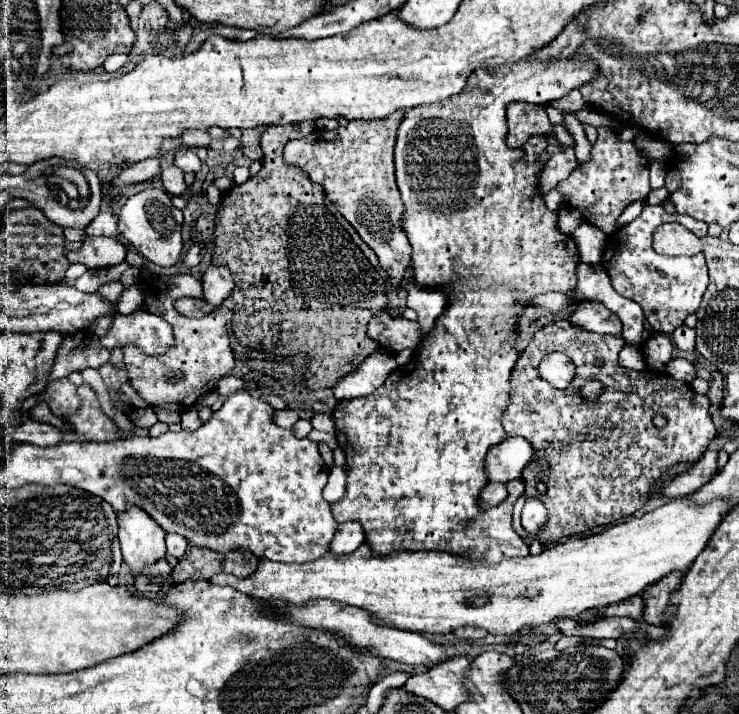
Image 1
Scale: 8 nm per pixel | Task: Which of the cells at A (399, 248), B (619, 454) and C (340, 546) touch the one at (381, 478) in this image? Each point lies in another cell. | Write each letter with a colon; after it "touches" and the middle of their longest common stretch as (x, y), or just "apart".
A: touches (399, 191)
B: touches (507, 398)
C: touches (357, 522)

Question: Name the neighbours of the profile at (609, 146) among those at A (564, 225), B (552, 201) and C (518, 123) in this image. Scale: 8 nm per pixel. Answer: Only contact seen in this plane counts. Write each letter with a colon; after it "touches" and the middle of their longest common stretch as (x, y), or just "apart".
A: touches (576, 211)
B: touches (562, 195)
C: apart

